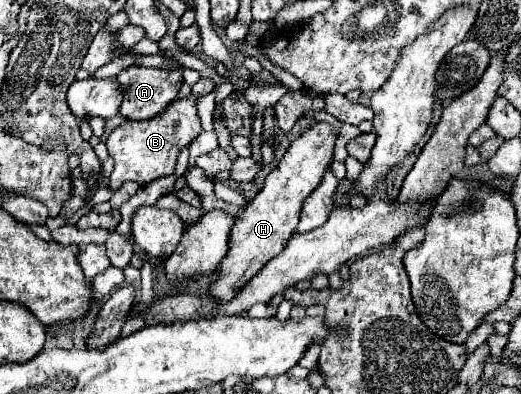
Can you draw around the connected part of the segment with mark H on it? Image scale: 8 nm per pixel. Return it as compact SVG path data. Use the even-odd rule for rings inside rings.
M316 122L300 136L294 138L276 170L266 176L264 188L240 210L230 234L228 256L220 262L220 278L210 286L212 294L220 300L230 300L234 294L276 254L282 252L288 238L296 232L304 200L320 186L324 174L334 160L334 144L338 130L332 124Z

